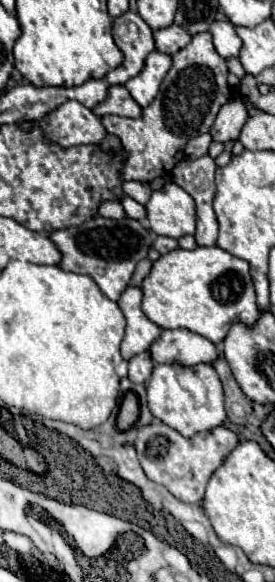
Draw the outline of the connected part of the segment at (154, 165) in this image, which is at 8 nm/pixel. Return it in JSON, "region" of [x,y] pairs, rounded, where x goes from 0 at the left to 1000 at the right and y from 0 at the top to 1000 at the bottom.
{"region":[[[727,55],[698,62],[698,72],[625,96],[625,117],[589,137],[582,158],[545,182],[516,189],[516,199],[465,206],[444,199],[371,199],[385,227],[422,230],[465,261],[444,282],[444,309],[553,313],[560,306],[611,302],[625,289],[669,271],[669,251],[713,230],[764,227],[778,203],[807,179],[836,168],[844,155],[822,141],[822,103],[793,96],[764,58]]]}

